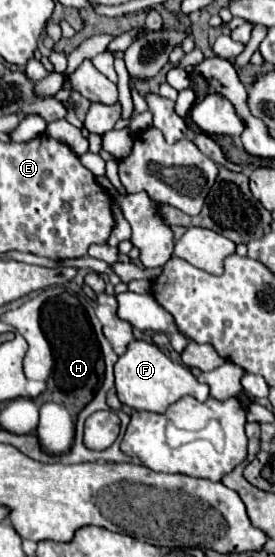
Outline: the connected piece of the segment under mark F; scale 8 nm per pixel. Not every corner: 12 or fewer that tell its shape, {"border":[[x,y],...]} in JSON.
{"border":[[133,340],[115,364],[123,404],[163,414],[209,398],[189,368]]}

